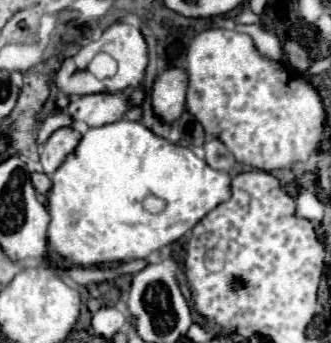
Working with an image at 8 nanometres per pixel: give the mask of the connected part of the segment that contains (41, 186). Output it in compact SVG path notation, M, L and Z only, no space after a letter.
M32 174L32 184L34 184L36 192L42 196L46 196L50 192L50 186L52 186L50 178L46 174Z

